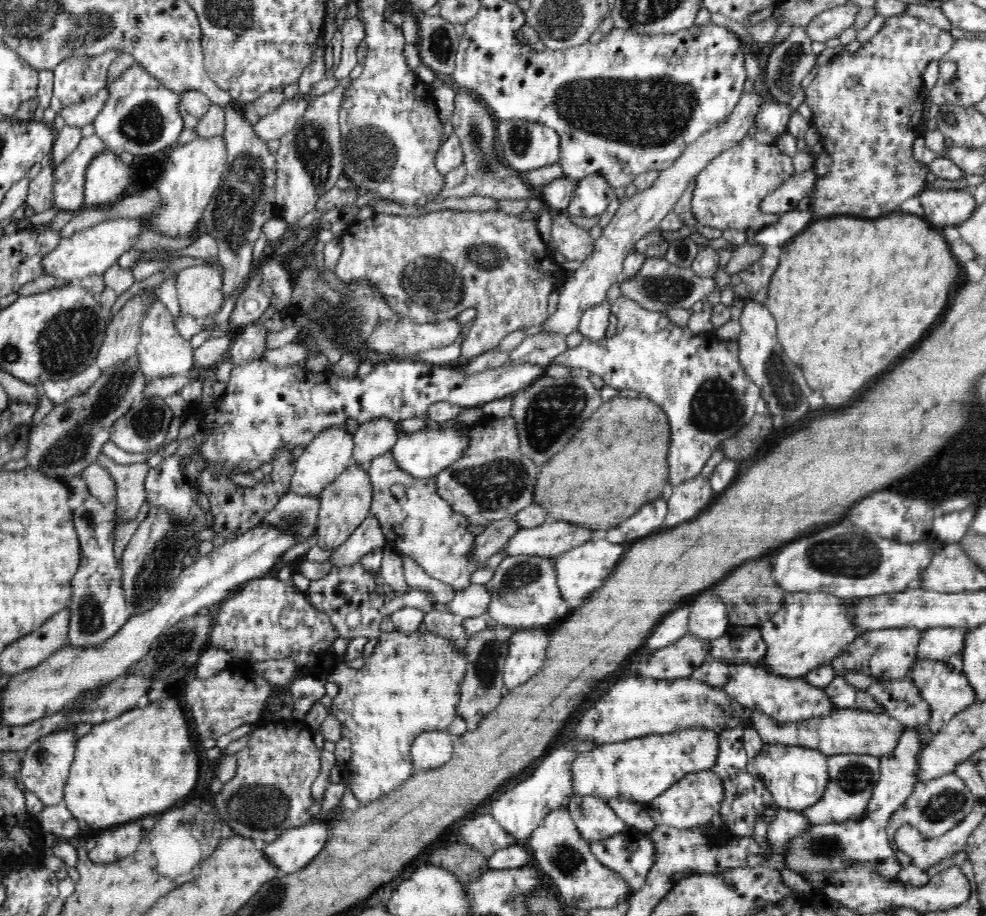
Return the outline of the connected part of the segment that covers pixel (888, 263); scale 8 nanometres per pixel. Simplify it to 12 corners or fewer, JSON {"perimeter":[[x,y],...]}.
{"perimeter":[[918,215],[817,218],[764,305],[828,406],[940,320],[960,263]]}

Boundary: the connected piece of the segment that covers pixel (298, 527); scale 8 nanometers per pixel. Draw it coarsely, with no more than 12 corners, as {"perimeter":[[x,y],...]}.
{"perimeter":[[289,492],[263,524],[293,530],[297,542],[317,532],[320,502]]}

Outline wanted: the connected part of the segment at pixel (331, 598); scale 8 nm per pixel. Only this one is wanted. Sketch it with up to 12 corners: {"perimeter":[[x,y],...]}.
{"perimeter":[[361,562],[310,581],[311,605],[342,638],[378,638],[382,618],[440,601],[403,597]]}

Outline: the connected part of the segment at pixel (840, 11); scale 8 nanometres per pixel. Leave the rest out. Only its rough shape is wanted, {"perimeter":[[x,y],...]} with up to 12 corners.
{"perimeter":[[850,2],[824,10],[804,27],[812,42],[838,39],[862,7]]}

